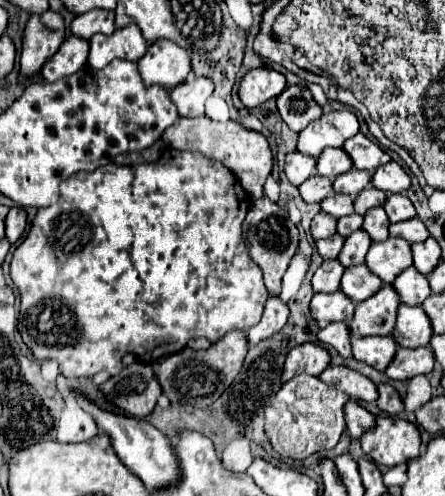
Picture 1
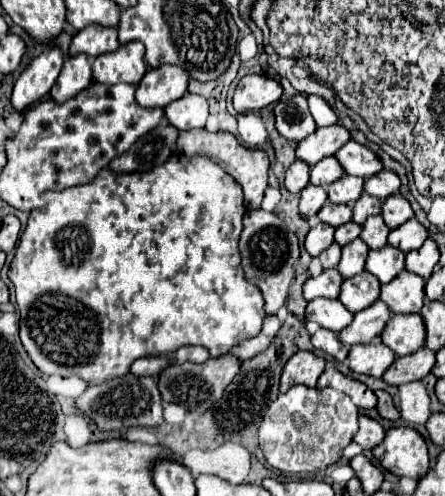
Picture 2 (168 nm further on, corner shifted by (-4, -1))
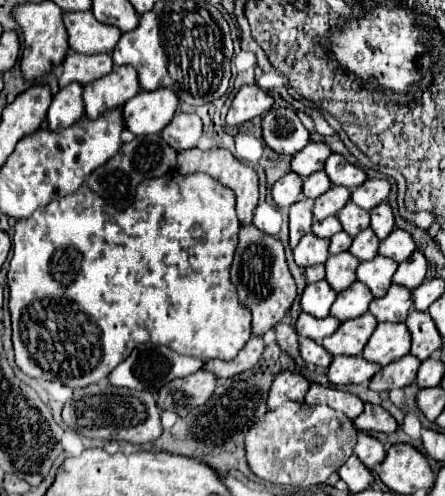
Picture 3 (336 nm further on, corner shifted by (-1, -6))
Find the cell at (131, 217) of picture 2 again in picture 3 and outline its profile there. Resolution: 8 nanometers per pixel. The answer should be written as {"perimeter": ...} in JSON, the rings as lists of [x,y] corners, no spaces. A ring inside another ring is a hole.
{"perimeter":[[[171,171],[159,179],[145,179],[137,187],[135,201],[119,211],[109,205],[103,197],[95,195],[87,185],[81,185],[75,193],[55,199],[53,203],[39,207],[31,217],[19,219],[15,225],[13,235],[13,257],[9,261],[9,309],[11,309],[11,323],[13,323],[13,349],[15,349],[15,363],[21,371],[33,379],[47,379],[47,381],[61,381],[73,389],[85,388],[91,384],[99,383],[101,379],[109,377],[109,373],[127,359],[127,355],[143,345],[167,345],[169,349],[191,355],[207,363],[209,359],[233,359],[251,337],[251,311],[243,307],[237,299],[235,285],[229,279],[231,259],[237,247],[237,233],[239,233],[239,219],[235,215],[235,193],[221,183],[215,183],[209,175],[195,173],[195,175],[181,175],[179,171]]]}

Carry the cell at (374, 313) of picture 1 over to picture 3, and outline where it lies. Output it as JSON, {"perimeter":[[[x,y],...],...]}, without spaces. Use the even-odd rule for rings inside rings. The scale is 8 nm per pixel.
{"perimeter":[[[363,313],[355,319],[347,319],[339,325],[339,329],[331,337],[323,339],[323,347],[331,355],[361,355],[375,327],[377,327],[377,319],[371,313]]]}

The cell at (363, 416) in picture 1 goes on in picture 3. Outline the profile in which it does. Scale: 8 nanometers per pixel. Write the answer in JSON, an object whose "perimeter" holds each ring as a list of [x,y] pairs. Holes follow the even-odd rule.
{"perimeter":[[[363,431],[357,435],[357,445],[355,445],[353,453],[355,453],[369,469],[373,469],[377,463],[381,463],[381,461],[385,459],[385,447],[383,447],[375,437],[371,437],[371,435],[363,433]]]}

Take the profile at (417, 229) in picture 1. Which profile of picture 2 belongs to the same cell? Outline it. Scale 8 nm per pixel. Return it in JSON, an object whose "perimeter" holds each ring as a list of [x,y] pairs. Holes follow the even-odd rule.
{"perimeter":[[[412,218],[388,234],[388,244],[400,248],[402,252],[410,252],[418,250],[426,238],[428,238],[426,228],[416,218]]]}

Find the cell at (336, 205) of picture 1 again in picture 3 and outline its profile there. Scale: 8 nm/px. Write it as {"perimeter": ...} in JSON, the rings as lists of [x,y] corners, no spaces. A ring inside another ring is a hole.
{"perimeter":[[[327,217],[323,221],[315,221],[313,223],[313,233],[317,237],[327,237],[329,239],[329,237],[333,237],[339,231],[341,231],[341,223],[339,223],[337,217]]]}

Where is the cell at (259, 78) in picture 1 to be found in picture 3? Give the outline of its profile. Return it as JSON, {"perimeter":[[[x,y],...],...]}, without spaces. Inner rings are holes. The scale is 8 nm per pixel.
{"perimeter":[[[243,85],[227,111],[227,125],[235,127],[245,121],[251,121],[257,115],[267,113],[273,107],[273,97],[259,89],[257,85]]]}

